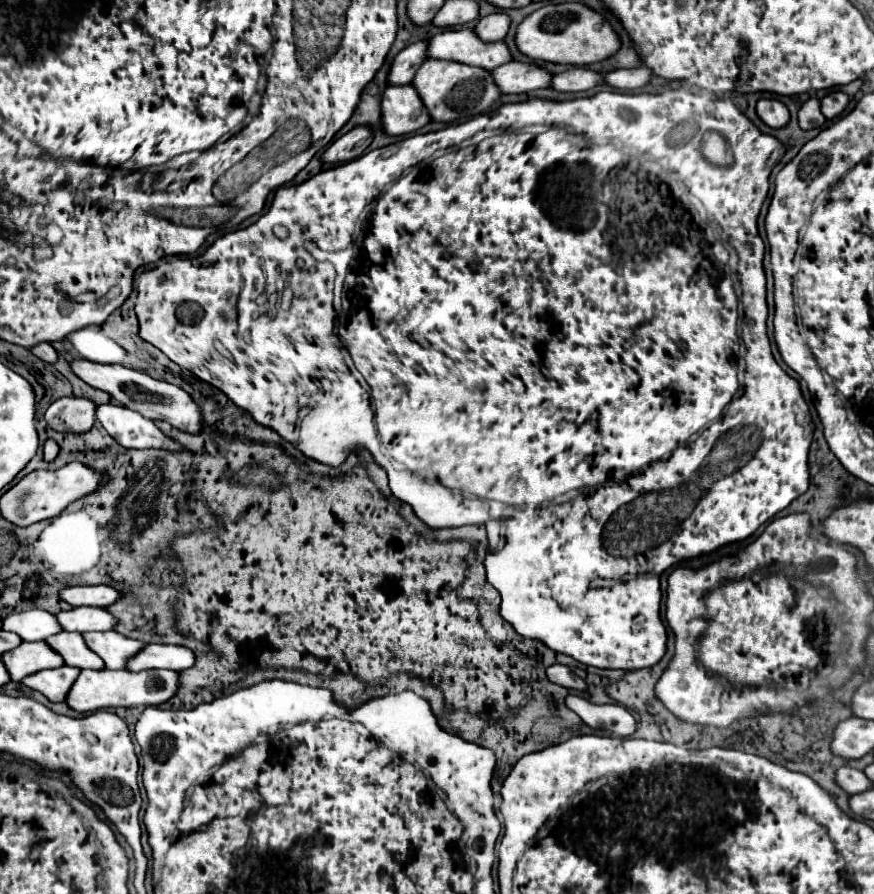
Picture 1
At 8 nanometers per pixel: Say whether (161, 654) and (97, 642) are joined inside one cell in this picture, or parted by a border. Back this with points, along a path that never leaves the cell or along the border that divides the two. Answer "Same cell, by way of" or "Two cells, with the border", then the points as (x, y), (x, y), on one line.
Two cells, with the border (125, 669), (128, 658), (131, 658), (133, 657), (133, 655), (139, 653), (139, 651), (143, 649), (143, 647), (146, 644)

